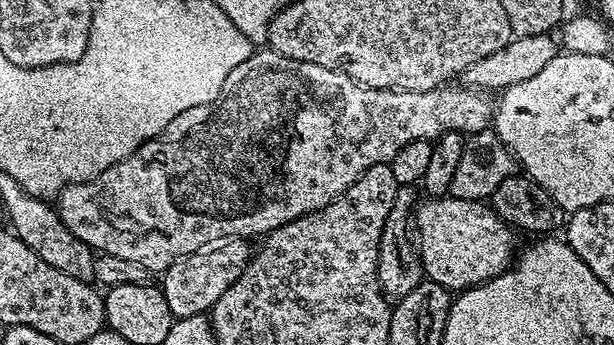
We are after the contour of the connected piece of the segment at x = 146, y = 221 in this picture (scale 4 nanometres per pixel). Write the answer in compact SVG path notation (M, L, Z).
M267 47L257 48L246 59L246 63L238 63L230 75L226 75L226 83L222 83L222 91L218 99L202 107L190 107L190 111L182 111L156 137L143 141L126 159L114 163L114 167L106 167L94 179L67 185L54 201L54 208L59 213L62 223L82 243L86 243L97 254L109 253L120 261L129 261L132 265L141 265L157 275L163 274L176 260L181 260L192 253L206 250L227 238L259 238L273 229L282 227L294 219L307 213L326 207L338 195L342 195L365 171L375 165L387 165L395 162L395 157L407 145L415 141L435 142L437 137L447 133L463 133L471 135L489 128L494 121L494 97L491 92L467 87L441 87L430 91L406 91L405 89L371 89L360 85L350 75L330 67L318 67L318 63L306 63L298 59L286 59L286 55L278 55Z

